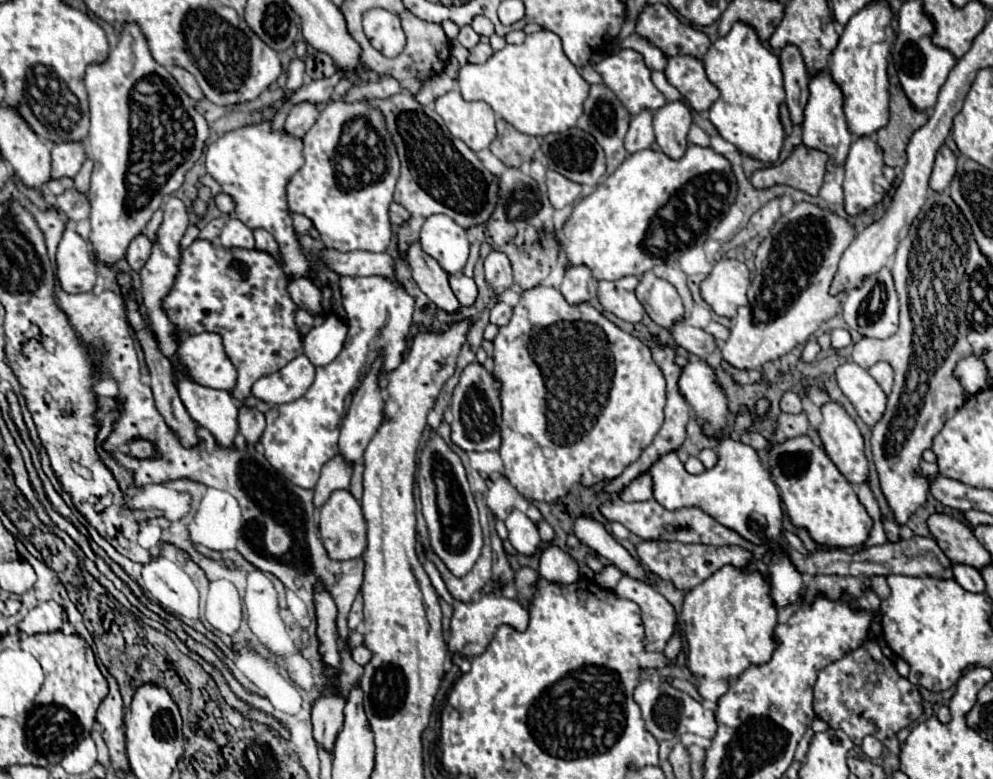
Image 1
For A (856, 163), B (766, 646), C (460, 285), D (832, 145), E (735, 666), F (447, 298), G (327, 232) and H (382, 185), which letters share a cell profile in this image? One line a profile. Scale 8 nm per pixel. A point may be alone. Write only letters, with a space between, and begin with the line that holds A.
A
B E
C
D
F
G H

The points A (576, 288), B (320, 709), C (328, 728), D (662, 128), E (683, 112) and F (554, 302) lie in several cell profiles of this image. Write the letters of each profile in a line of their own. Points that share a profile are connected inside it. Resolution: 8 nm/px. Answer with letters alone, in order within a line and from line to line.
A
B C
D E
F

